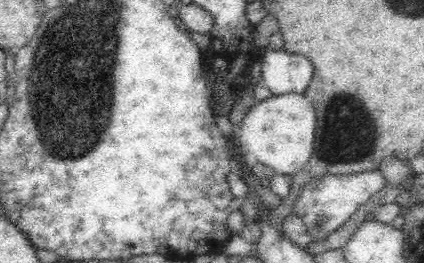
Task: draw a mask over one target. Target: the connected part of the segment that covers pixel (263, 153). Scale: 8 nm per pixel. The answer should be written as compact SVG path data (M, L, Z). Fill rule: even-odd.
M289 92L259 100L249 110L249 113L245 114L237 128L237 141L239 141L239 145L244 151L251 153L266 168L272 168L275 174L293 176L303 169L313 153L316 115L309 99L305 99L303 95L297 95L295 92Z

